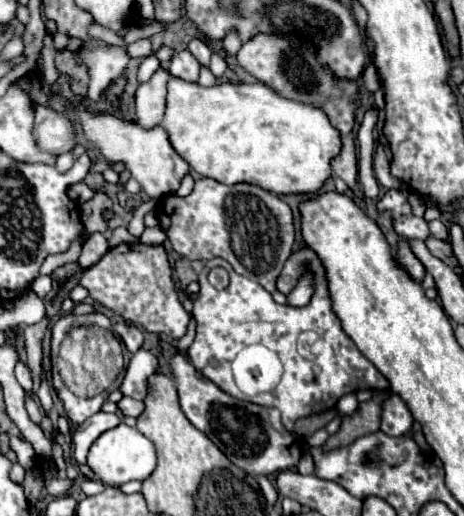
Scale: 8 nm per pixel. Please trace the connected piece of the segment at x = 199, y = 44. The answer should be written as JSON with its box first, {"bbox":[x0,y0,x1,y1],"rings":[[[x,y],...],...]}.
{"bbox":[188,39,212,65],"rings":[[[192,39],[188,43],[188,49],[190,49],[190,53],[194,53],[194,57],[198,57],[198,61],[202,61],[202,65],[210,63],[212,51],[210,51],[210,47],[202,39]]]}

